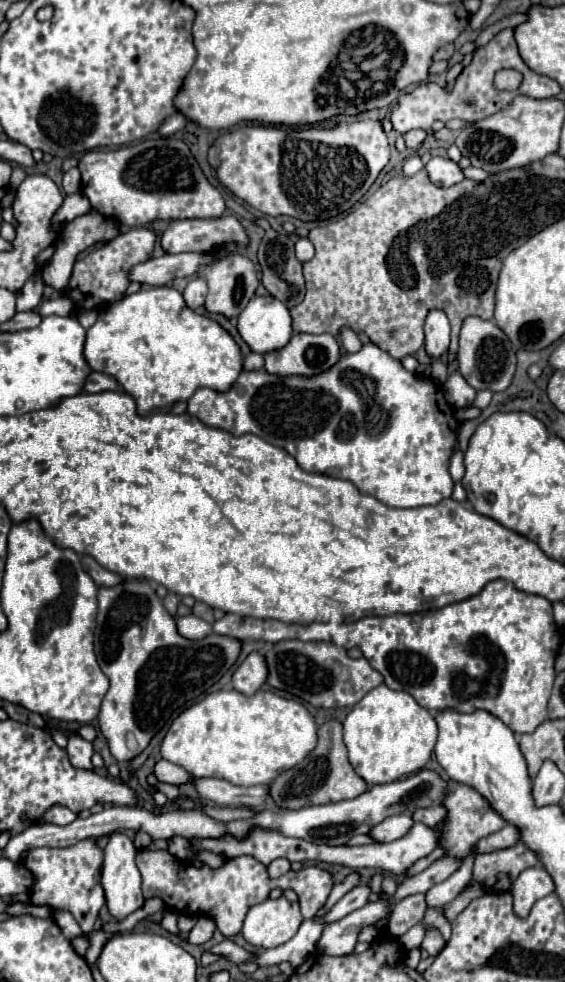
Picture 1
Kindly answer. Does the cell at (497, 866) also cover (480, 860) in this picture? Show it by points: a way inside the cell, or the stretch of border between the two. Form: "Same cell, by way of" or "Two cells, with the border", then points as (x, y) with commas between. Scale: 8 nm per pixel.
Same cell, by way of (489, 861)

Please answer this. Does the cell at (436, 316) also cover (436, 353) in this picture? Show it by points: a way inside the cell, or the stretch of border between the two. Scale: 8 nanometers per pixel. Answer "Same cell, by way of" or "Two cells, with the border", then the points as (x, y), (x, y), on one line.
Same cell, by way of (440, 349)

